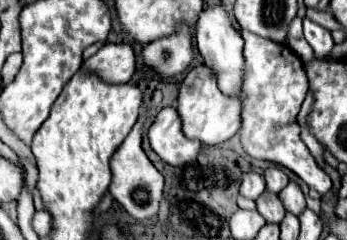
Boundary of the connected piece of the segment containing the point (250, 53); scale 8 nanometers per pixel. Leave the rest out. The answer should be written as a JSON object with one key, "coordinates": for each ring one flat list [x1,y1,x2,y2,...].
{"coordinates":[[241,31,241,35,245,39,245,51,243,51,245,77,243,77,243,111,241,111,241,131,239,133,241,133,241,145,243,145,245,153,253,159,277,163,277,165,291,169,301,181,305,181,309,185,309,189,315,189,321,195,325,195,331,189,331,179,309,153,307,145,301,139,301,127,295,123,295,117,307,95,307,75,305,75,305,67,303,67,301,59,297,59,295,53,287,45,273,43,269,39,261,39,259,35,253,35,249,31]]}

